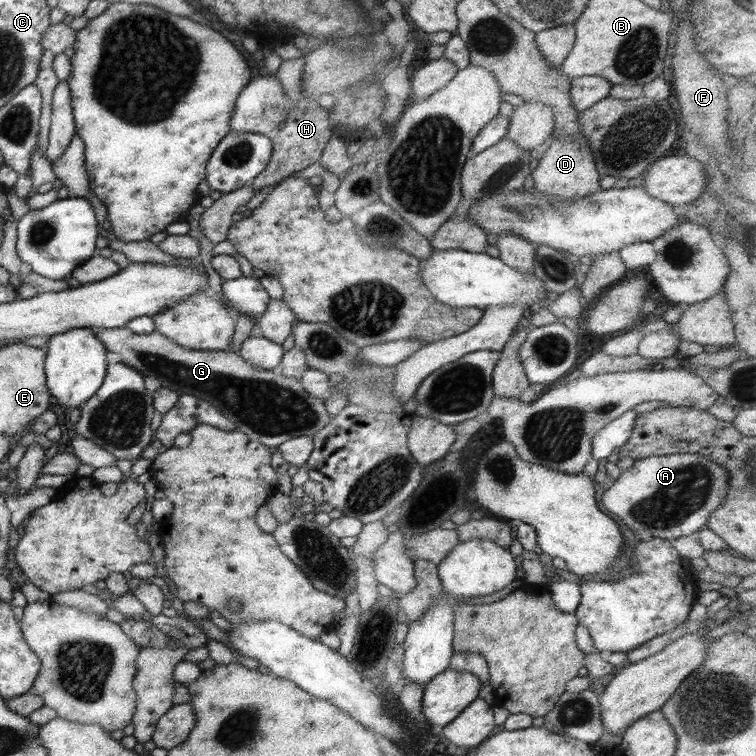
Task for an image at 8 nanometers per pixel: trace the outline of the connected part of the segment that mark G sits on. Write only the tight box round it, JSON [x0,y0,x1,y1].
[94,328,332,448]

